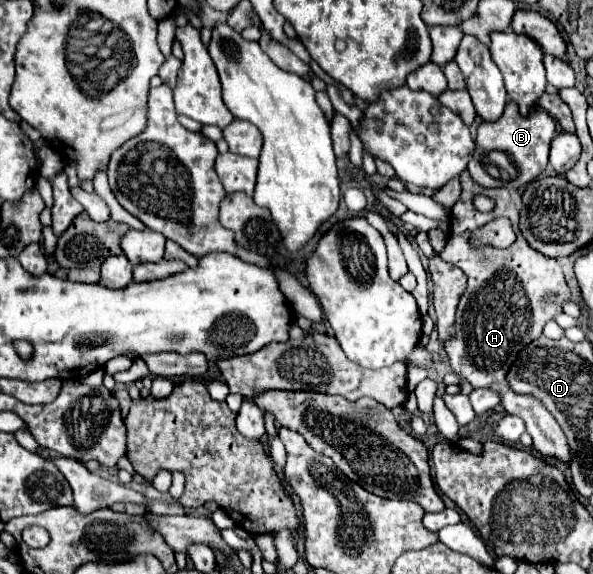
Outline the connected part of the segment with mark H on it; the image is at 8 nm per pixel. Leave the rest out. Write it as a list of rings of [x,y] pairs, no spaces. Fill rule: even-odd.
[[[468,171],[460,175],[460,183],[462,195],[452,207],[448,243],[440,253],[446,263],[456,265],[468,277],[468,289],[462,295],[456,311],[456,337],[446,343],[450,367],[472,387],[496,389],[502,395],[506,413],[518,415],[526,421],[526,431],[534,439],[534,449],[542,457],[556,457],[562,463],[570,463],[572,453],[566,435],[556,419],[536,397],[514,393],[506,381],[506,373],[512,361],[518,357],[520,349],[540,337],[546,321],[554,319],[556,313],[562,311],[562,303],[570,299],[570,289],[564,281],[564,273],[554,259],[536,253],[536,249],[532,249],[528,241],[524,241],[518,229],[518,207],[514,205],[508,189],[484,189],[472,181]],[[478,193],[488,195],[496,201],[496,209],[492,213],[480,213],[474,209],[472,197]],[[494,217],[510,217],[516,241],[506,249],[496,249],[492,245],[472,247],[470,237],[476,229],[480,229],[480,221],[492,221]]]

